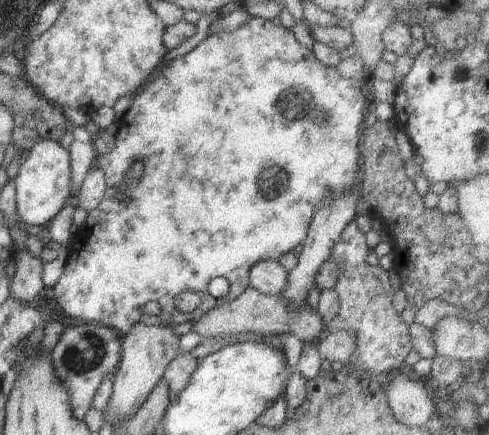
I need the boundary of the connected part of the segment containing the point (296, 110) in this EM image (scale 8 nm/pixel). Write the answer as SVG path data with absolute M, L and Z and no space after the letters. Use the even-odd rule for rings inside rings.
M250 16L250 20L244 24L244 26L240 26L238 30L230 30L230 32L220 32L220 34L210 34L192 50L192 52L188 52L188 54L184 56L179 56L175 59L172 59L170 63L166 64L162 62L160 64L159 70L156 70L156 76L151 78L152 82L150 84L146 84L144 88L142 87L136 96L134 96L134 100L130 104L130 108L124 113L121 119L118 121L120 126L118 126L118 132L114 135L114 148L110 150L110 152L106 152L106 154L102 154L97 156L95 159L94 166L96 168L100 168L102 172L104 172L104 178L106 182L106 191L104 192L104 198L100 200L100 204L98 204L97 208L90 209L88 211L88 218L86 218L86 222L82 224L79 228L78 233L72 238L70 246L67 248L69 255L66 263L64 264L64 272L62 276L60 276L60 280L56 283L54 288L54 304L57 309L66 314L67 316L71 316L72 318L80 318L87 323L96 323L101 326L106 326L106 328L114 329L119 332L130 332L130 328L134 326L134 324L144 324L146 326L158 326L158 325L170 325L172 322L174 323L182 323L182 322L196 322L202 314L206 314L210 310L225 304L226 302L231 302L235 300L250 286L250 280L248 280L248 272L250 272L250 268L253 268L254 264L258 264L258 262L262 262L262 260L280 260L282 256L288 254L296 248L298 245L302 245L304 240L306 240L308 236L308 230L310 230L310 222L312 222L312 216L316 214L316 208L318 208L318 204L322 204L324 200L326 200L326 196L330 196L330 192L342 192L343 190L352 190L352 186L356 184L356 173L358 171L358 158L359 154L362 150L359 148L360 144L360 132L362 120L364 120L364 110L366 108L365 105L365 93L361 91L361 84L356 82L356 80L348 80L346 78L342 78L338 73L336 67L328 67L324 64L321 64L316 56L308 50L305 46L302 46L298 40L293 35L292 31L285 29L283 26L276 26L272 21L268 19L264 19L261 17L252 17ZM137 161L141 161L145 165L144 170L144 178L142 178L142 182L138 184L138 186L128 186L126 184L126 174L128 174L128 170L130 170L130 166L135 164ZM121 191L126 195L126 198L130 200L132 198L132 204L122 204L120 201L114 198L114 192ZM217 277L224 277L230 283L230 291L224 298L216 299L213 298L208 292L208 285L211 280ZM185 290L196 292L200 294L201 303L196 310L193 312L180 312L176 309L174 305L174 298L178 296L180 293ZM148 302L156 302L156 304L160 305L160 314L156 314L156 316L149 316L142 312L142 306L144 304L148 304Z

